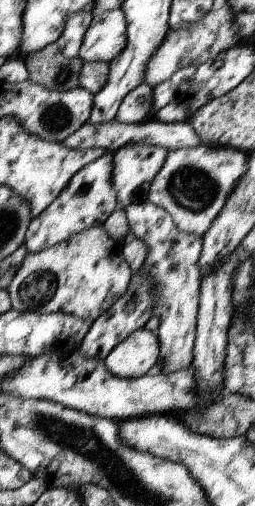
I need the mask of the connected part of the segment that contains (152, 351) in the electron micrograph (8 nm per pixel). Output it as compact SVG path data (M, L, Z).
M139 328L107 354L104 364L113 376L140 378L153 372L157 360L159 340L155 332Z

